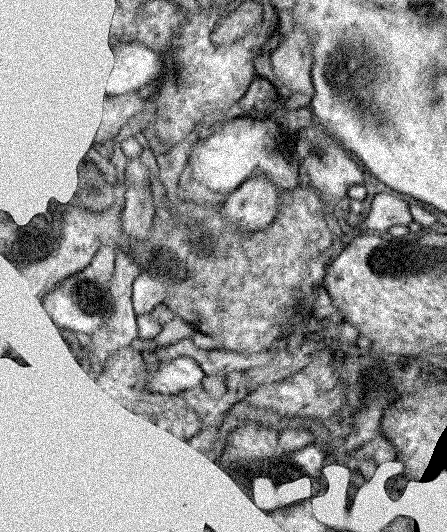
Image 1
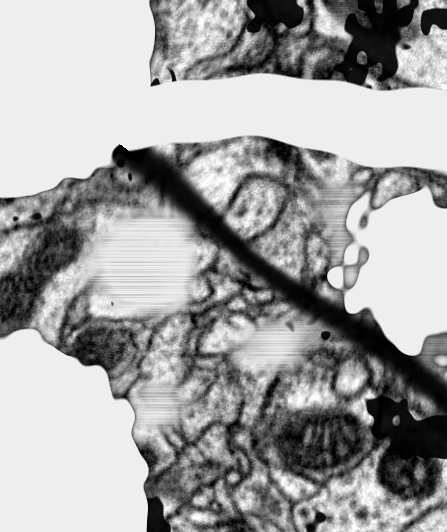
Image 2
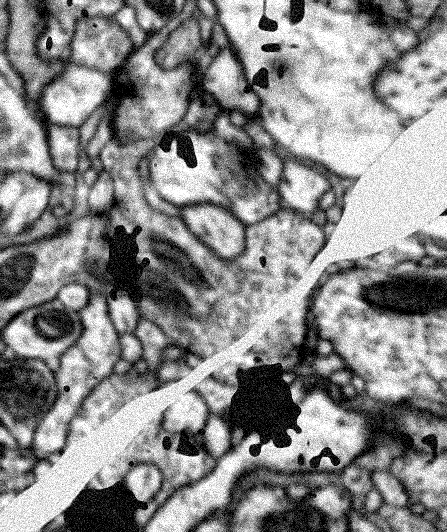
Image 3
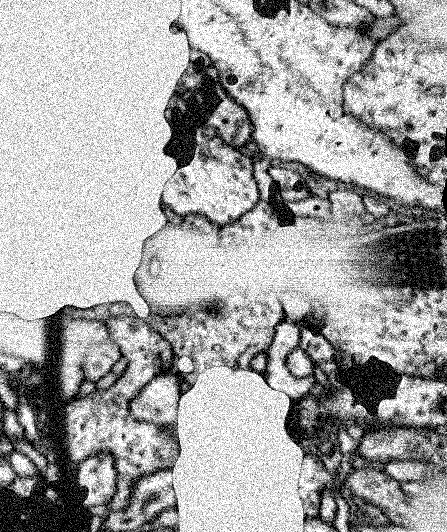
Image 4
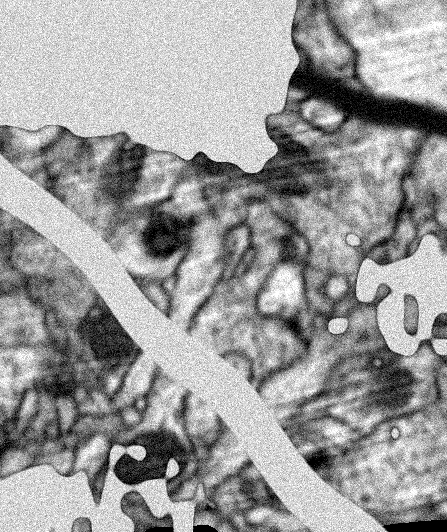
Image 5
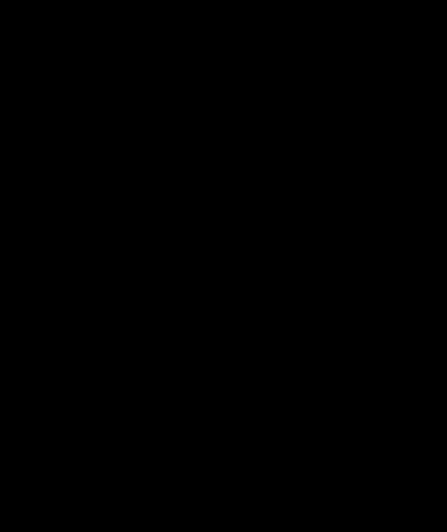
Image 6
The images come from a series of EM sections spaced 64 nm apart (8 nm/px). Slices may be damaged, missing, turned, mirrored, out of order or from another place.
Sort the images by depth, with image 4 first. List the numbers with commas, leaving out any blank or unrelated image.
4, 5, 3, 1, 2

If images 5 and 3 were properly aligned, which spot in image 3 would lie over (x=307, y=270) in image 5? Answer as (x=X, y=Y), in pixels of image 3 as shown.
(x=211, y=397)

